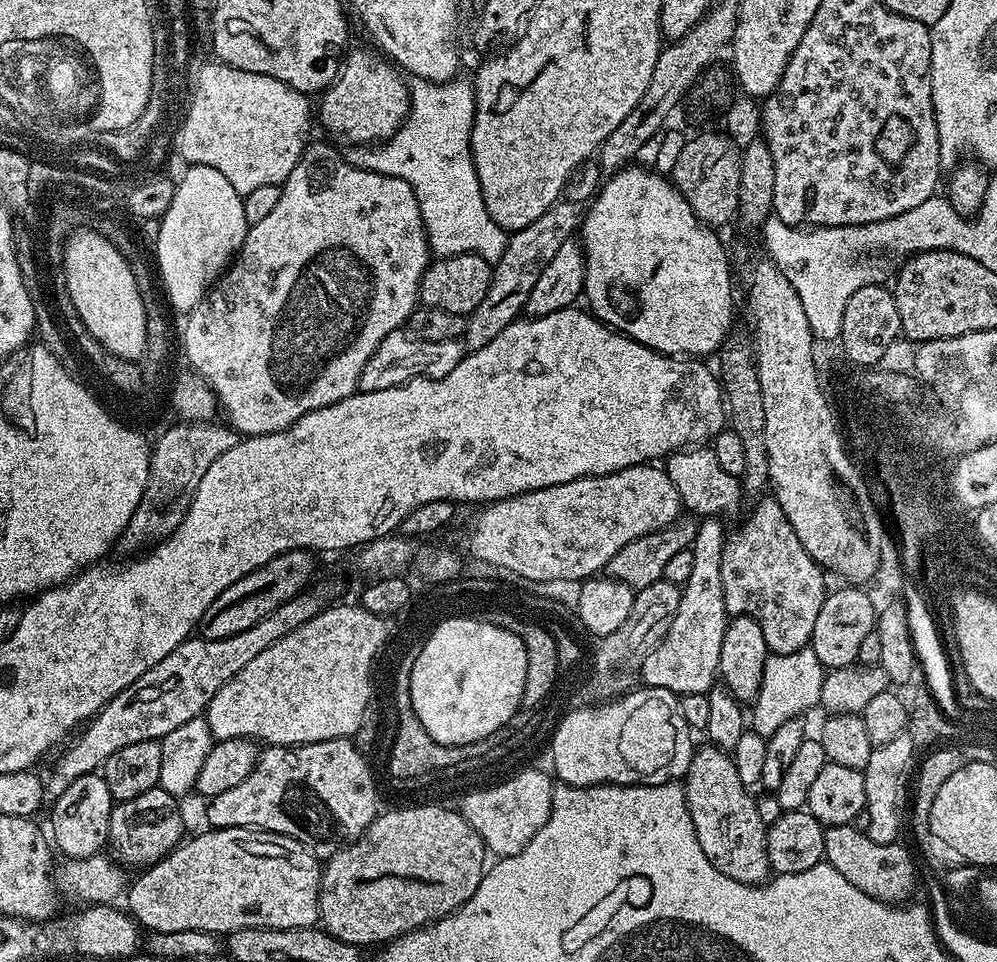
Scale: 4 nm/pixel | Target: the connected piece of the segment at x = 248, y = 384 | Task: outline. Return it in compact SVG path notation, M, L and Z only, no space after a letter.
M309 143L305 148L302 158L298 162L298 166L294 166L294 170L290 170L290 174L285 178L280 189L280 197L277 205L274 206L274 211L266 218L262 218L262 222L251 225L249 227L246 238L242 242L239 252L236 253L230 267L225 271L224 275L208 289L208 295L198 302L198 306L194 306L192 311L187 313L184 324L184 356L189 360L191 371L195 372L203 380L208 381L208 387L212 389L212 393L216 396L219 407L222 409L222 416L231 427L235 428L241 437L247 438L250 436L261 436L262 434L274 434L281 432L290 427L294 422L298 422L298 418L302 418L306 414L310 414L314 410L322 410L326 406L330 406L334 402L342 402L342 398L353 396L358 391L360 386L360 375L366 366L366 362L370 358L370 354L374 354L374 350L382 342L382 338L386 338L392 332L401 331L407 325L412 313L418 307L420 298L420 283L424 277L424 271L430 263L430 249L428 247L428 235L424 229L422 222L422 210L418 210L418 198L414 194L414 190L402 178L394 178L386 174L378 174L371 172L365 168L356 168L347 160L342 152L336 148L331 148L328 144Z

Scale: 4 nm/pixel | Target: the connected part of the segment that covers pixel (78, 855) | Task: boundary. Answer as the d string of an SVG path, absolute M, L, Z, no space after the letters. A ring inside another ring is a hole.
M99 771L86 774L82 778L74 778L66 790L62 790L60 796L55 797L52 808L52 832L50 828L50 840L55 851L64 855L68 860L81 860L91 856L101 855L105 851L108 842L108 831L110 830L110 814L113 806L110 786L106 786L103 775Z

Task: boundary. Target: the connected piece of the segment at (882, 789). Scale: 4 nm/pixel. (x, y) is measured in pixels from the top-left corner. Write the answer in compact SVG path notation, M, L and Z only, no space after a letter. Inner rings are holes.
M905 734L898 738L890 738L890 742L877 744L873 747L870 762L866 762L866 766L862 769L866 786L866 817L868 816L866 831L870 838L874 838L874 842L895 844L901 839L900 823L906 820L906 813L910 808L910 789L914 784L914 769L918 764L916 752L918 752L917 745L913 744L910 735Z

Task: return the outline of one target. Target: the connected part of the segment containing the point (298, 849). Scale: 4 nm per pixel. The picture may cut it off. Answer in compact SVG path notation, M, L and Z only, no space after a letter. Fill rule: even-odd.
M212 828L201 836L185 839L173 852L162 857L158 863L145 867L139 873L136 881L131 881L126 892L128 900L127 911L131 913L134 920L141 929L148 932L173 932L174 930L202 930L203 932L214 932L227 934L246 930L247 928L311 928L320 918L320 874L322 864L317 857L313 856L307 848L304 848L294 838L283 836L277 832L262 832L259 828Z

